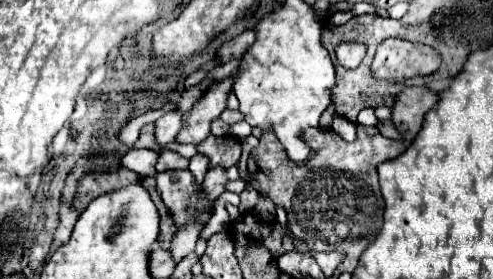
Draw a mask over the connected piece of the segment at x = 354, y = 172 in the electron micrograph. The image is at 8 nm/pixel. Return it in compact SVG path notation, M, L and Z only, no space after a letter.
M357 125L357 139L353 143L345 143L335 131L321 127L305 129L301 139L307 141L311 153L303 165L295 165L277 137L273 137L273 131L263 131L259 147L251 151L247 161L249 185L259 193L267 193L273 203L285 207L289 229L311 249L343 251L343 241L363 237L371 243L383 225L385 207L377 181L377 165L395 159L405 151L405 145L383 137L377 127L365 125Z

